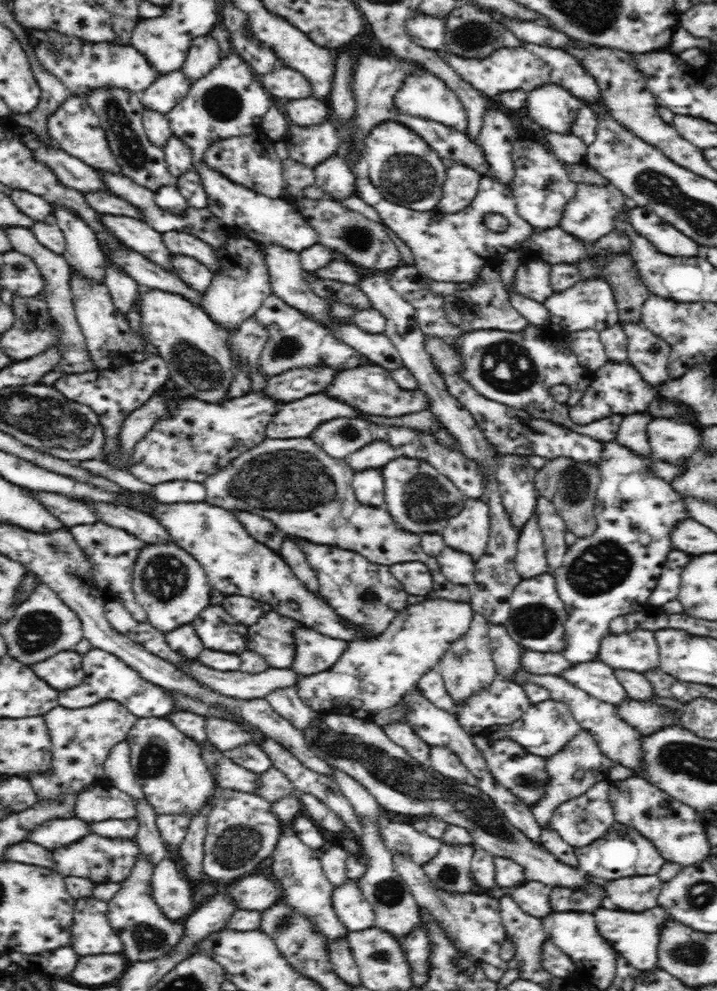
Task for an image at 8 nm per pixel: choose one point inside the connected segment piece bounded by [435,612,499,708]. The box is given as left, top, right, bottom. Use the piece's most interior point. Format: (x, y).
(467, 666)

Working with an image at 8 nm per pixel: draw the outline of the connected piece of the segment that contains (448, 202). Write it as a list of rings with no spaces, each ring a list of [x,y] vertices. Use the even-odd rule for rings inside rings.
[[[444,161],[444,164],[448,168],[448,176],[442,184],[444,192],[436,209],[442,213],[456,214],[474,200],[481,174],[454,161]]]

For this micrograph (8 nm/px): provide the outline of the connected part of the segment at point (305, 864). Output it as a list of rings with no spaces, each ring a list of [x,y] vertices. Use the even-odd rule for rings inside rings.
[[[295,793],[283,796],[271,803],[271,811],[275,813],[281,824],[282,834],[278,844],[276,844],[276,850],[273,852],[274,861],[271,865],[270,876],[280,883],[284,892],[283,899],[286,900],[289,908],[294,908],[299,914],[304,915],[304,918],[312,923],[312,927],[318,933],[324,934],[326,950],[329,952],[331,944],[336,939],[347,938],[350,930],[344,926],[344,923],[334,911],[334,905],[332,905],[334,886],[327,880],[319,857],[312,849],[300,841],[300,838],[292,829],[292,822],[296,816],[300,815],[300,810],[302,810],[302,803],[300,797]]]

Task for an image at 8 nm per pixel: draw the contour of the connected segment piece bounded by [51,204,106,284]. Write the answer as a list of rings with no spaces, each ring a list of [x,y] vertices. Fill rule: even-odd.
[[[52,204],[56,217],[56,227],[64,235],[66,259],[71,272],[81,274],[83,278],[102,284],[106,274],[106,258],[98,244],[95,232],[75,212]]]

